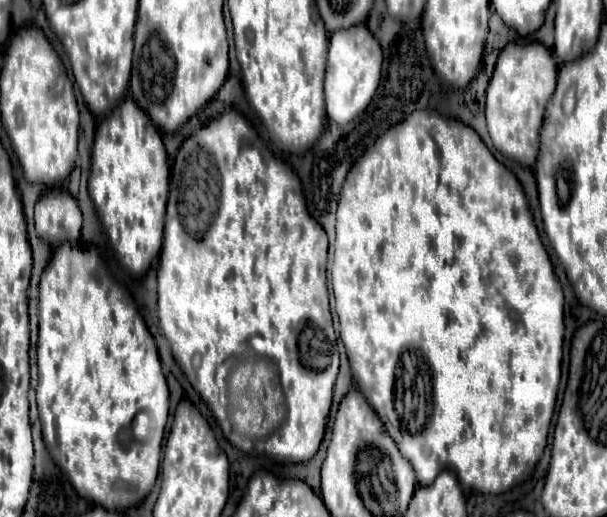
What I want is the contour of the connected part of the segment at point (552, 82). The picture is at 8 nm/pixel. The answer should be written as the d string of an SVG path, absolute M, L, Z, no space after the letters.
M507 44L499 54L487 88L487 128L493 146L523 168L533 170L539 152L539 130L549 98L557 86L557 62L543 44Z

